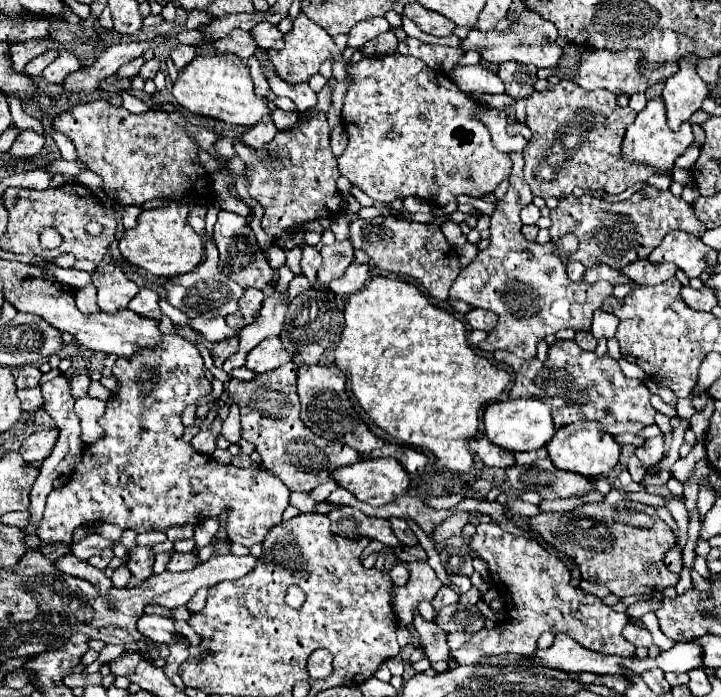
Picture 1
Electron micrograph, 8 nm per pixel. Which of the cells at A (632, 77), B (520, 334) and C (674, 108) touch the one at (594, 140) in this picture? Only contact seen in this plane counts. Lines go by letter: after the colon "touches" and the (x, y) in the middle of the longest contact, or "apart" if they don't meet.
A: touches (593, 90)
B: touches (524, 175)
C: apart

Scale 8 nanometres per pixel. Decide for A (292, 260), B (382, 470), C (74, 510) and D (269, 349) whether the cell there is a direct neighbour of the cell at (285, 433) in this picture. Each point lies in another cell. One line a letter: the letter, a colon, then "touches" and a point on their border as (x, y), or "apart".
A: apart
B: touches (342, 466)
C: touches (277, 477)
D: touches (275, 368)

